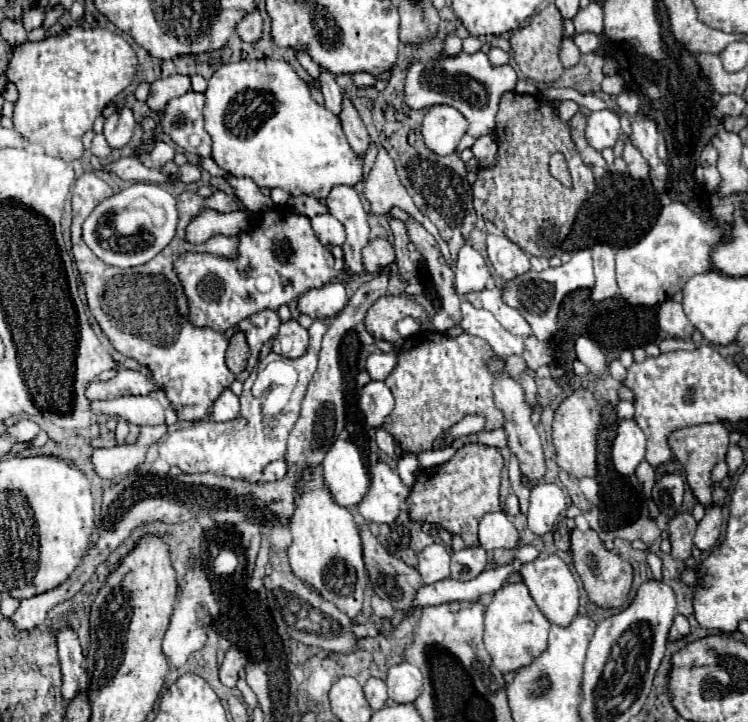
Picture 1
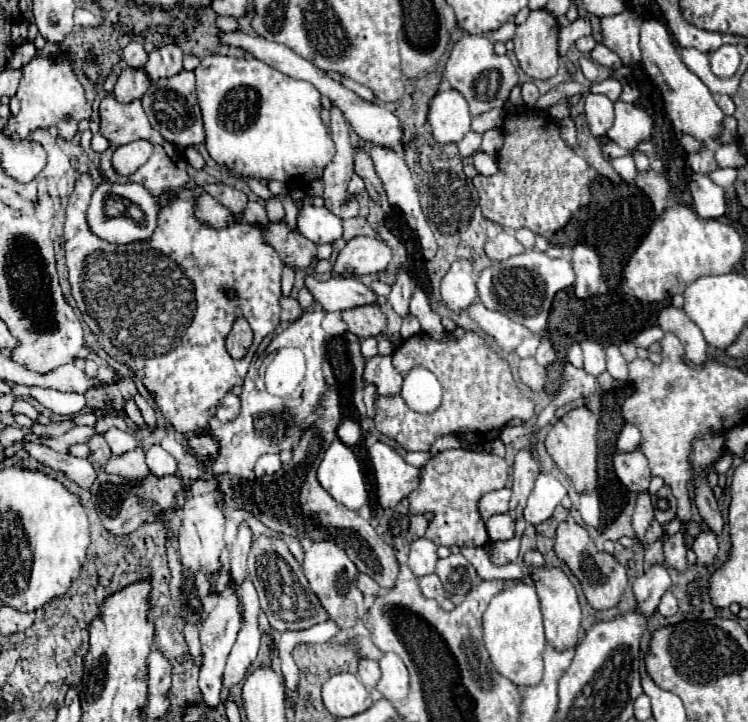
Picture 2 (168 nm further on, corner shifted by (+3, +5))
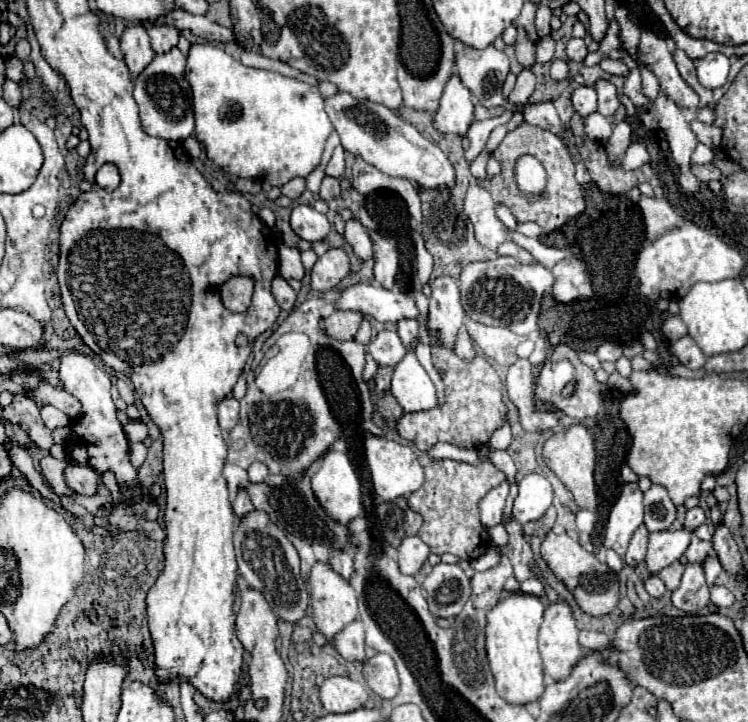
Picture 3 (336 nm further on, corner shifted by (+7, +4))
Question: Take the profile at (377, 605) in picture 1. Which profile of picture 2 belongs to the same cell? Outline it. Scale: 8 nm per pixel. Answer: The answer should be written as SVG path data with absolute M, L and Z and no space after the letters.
M359 573L357 575L357 587L361 589L363 595L369 595L369 597L379 595L379 591L381 591L381 587L369 575L365 575L365 573Z

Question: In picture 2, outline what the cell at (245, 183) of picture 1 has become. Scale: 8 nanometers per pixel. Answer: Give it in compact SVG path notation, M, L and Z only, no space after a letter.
M279 197L269 199L265 209L267 209L267 215L269 215L269 223L279 223L285 217L285 211L283 211L283 205L281 205Z

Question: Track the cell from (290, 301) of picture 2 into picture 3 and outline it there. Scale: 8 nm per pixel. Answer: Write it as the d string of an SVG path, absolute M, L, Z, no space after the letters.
M277 276L273 280L273 296L275 296L277 304L281 306L281 310L285 310L285 312L289 312L295 306L295 302L297 302L295 290L281 276Z

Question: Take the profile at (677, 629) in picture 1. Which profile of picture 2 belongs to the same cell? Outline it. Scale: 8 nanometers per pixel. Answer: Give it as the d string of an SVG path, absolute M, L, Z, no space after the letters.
M669 591L669 593L665 593L665 597L661 597L657 611L659 611L661 615L665 615L665 617L669 617L669 615L675 615L675 613L677 613L677 599L673 597L673 593L671 593L671 591Z

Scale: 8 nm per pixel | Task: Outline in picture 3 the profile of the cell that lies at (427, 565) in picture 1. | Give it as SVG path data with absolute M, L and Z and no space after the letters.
M407 536L399 546L399 566L403 574L417 576L429 556L429 546L419 536Z

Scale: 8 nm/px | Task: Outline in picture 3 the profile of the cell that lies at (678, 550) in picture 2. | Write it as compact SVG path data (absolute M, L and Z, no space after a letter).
M675 560L673 564L669 564L665 570L661 570L659 578L665 582L667 590L675 590L681 582L681 576L683 576L683 564L679 560Z

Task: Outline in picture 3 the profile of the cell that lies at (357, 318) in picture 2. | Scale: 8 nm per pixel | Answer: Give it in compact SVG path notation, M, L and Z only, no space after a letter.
M335 310L329 318L323 320L323 328L329 336L333 336L337 340L351 340L351 338L355 338L361 322L363 322L361 312Z

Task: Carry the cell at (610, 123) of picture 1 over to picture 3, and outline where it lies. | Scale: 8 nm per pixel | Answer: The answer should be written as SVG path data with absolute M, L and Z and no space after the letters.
M591 86L577 88L573 92L571 100L573 100L573 108L581 114L581 118L587 118L589 114L597 112L597 92Z

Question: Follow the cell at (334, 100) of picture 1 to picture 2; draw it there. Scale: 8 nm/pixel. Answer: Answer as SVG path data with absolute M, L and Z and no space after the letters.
M337 107L331 109L331 129L333 129L333 141L335 141L335 157L325 167L323 183L325 183L325 207L335 213L341 219L357 217L359 205L353 195L347 193L347 183L353 175L353 147L349 141L349 127Z

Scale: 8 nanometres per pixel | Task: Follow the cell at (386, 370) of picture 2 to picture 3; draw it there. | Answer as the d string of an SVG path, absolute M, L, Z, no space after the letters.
M395 330L379 332L367 348L369 348L369 354L373 356L373 360L383 368L385 366L395 368L395 364L399 364L403 360L403 356L407 354L407 348L403 346L403 342Z

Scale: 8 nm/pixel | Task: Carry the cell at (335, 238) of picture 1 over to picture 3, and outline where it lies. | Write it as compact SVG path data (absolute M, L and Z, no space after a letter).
M295 206L291 212L291 228L303 240L321 242L329 234L331 222L313 206Z

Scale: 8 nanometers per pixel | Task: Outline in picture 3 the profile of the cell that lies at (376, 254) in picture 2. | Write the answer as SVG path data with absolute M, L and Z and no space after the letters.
M329 248L311 270L311 286L315 290L335 288L351 272L351 262L345 250Z

